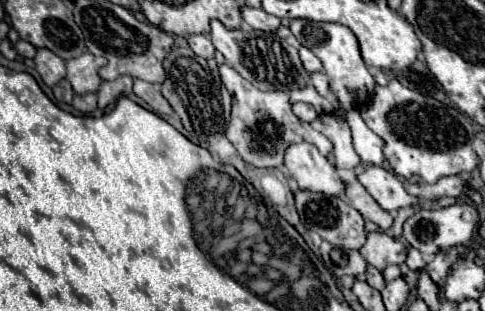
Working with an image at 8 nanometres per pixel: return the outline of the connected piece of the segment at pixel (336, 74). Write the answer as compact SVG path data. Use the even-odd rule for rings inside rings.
M293 19L289 29L303 47L311 49L321 59L323 69L327 71L327 75L331 79L331 89L339 101L341 113L347 113L349 109L359 109L365 103L369 103L369 99L373 99L375 79L367 71L367 67L361 59L361 53L359 53L357 37L353 35L353 31L349 27L339 25L339 23L315 23L315 21L307 21L307 19Z

